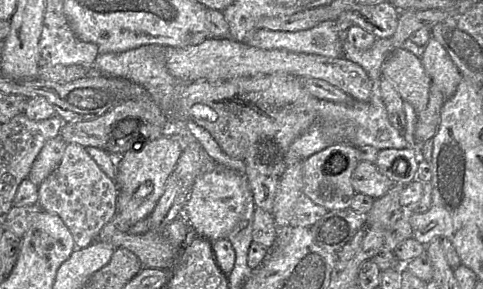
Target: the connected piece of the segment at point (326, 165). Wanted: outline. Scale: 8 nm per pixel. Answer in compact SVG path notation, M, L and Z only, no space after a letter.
M350 143L330 145L302 161L303 195L328 211L348 209L356 192L351 176L357 165L357 147Z

